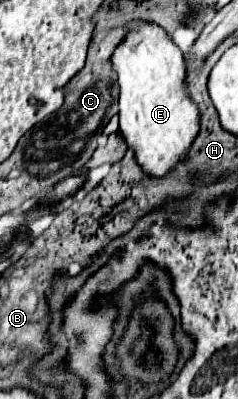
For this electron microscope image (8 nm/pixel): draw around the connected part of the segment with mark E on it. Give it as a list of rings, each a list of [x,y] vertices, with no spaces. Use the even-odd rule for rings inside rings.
[[[130,21],[126,33],[116,45],[110,65],[120,87],[120,133],[134,149],[138,165],[152,177],[162,177],[180,161],[198,135],[198,107],[184,91],[184,57],[168,33],[152,21]],[[166,83],[178,83],[182,89],[166,93]]]

